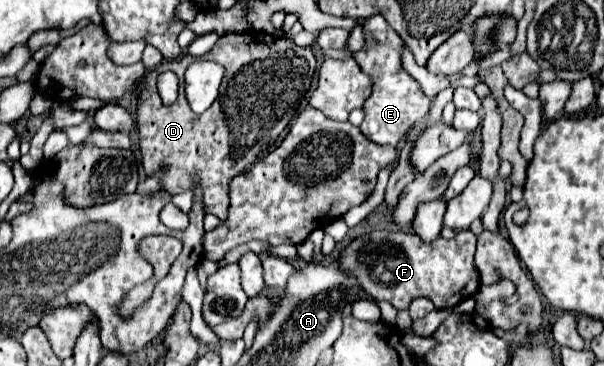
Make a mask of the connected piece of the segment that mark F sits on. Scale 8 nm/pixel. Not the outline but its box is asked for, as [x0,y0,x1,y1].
[337,230,479,310]

